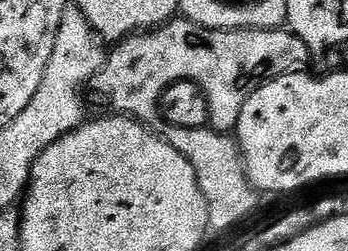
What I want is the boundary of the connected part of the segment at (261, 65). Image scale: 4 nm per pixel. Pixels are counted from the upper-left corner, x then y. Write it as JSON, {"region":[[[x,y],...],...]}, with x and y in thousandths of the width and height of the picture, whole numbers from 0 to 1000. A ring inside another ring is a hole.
{"region":[[[500,64],[466,104],[374,135],[368,151],[333,171],[310,203],[296,271],[259,319],[250,347],[250,390],[259,410],[282,406],[305,422],[305,442],[333,446],[348,462],[376,462],[388,482],[408,486],[443,526],[468,522],[474,562],[514,602],[549,653],[560,685],[560,717],[572,717],[572,749],[583,765],[583,797],[595,797],[595,861],[601,916],[658,916],[681,900],[739,821],[741,761],[730,757],[704,681],[704,645],[693,633],[693,590],[678,546],[624,526],[667,530],[684,494],[698,414],[759,323],[799,311],[816,295],[862,283],[888,247],[894,203],[859,143],[848,143],[828,112],[790,120],[609,120],[543,84],[529,64]],[[514,323],[555,323],[572,335],[595,382],[601,502],[586,518],[549,510],[503,510],[480,498],[457,434],[468,367],[491,335]]]}

